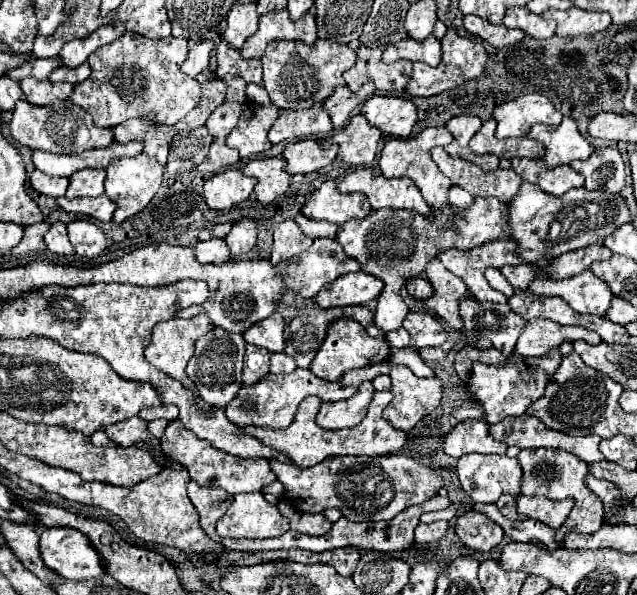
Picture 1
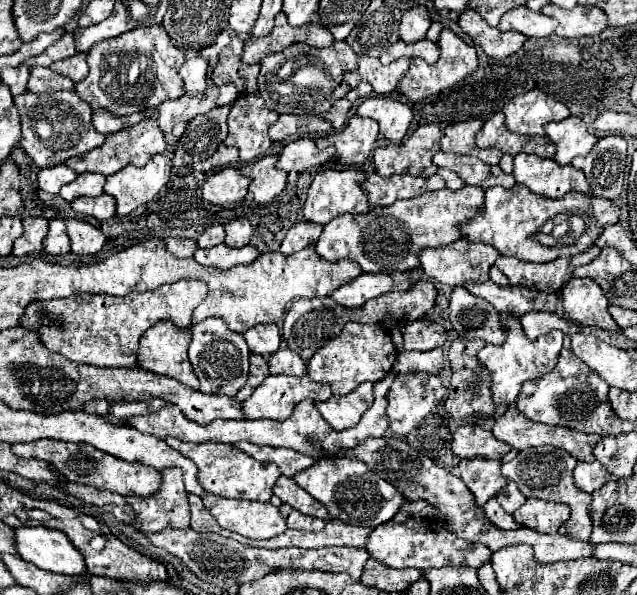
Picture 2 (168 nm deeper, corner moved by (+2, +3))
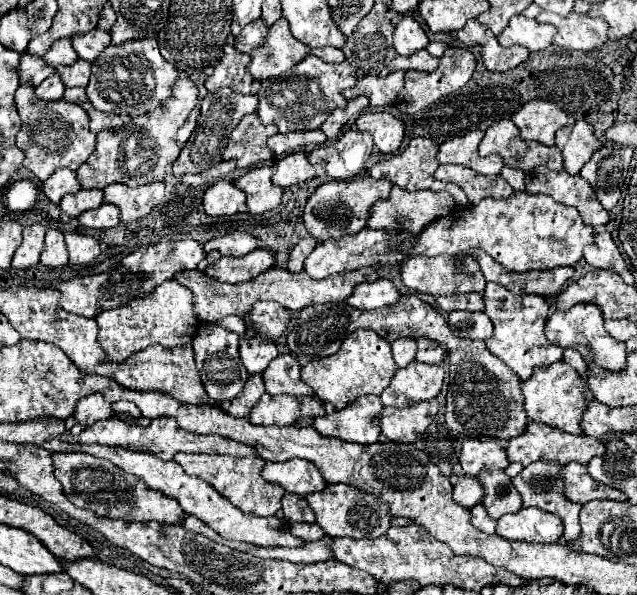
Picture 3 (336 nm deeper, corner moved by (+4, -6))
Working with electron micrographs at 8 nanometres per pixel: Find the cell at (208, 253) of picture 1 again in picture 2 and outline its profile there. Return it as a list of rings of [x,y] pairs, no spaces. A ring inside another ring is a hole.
[[[224,244],[202,250],[198,248],[194,254],[194,260],[202,266],[214,266],[214,268],[232,268],[236,264],[252,264],[258,258],[258,250],[254,246],[244,246],[244,248],[228,248]]]

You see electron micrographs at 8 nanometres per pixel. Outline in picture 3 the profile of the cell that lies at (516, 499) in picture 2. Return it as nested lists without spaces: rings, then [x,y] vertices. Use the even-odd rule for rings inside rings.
[[[484,469],[480,471],[480,483],[486,489],[486,497],[482,505],[486,507],[492,519],[500,519],[506,513],[518,513],[522,509],[522,497],[512,485],[510,477],[500,469]]]

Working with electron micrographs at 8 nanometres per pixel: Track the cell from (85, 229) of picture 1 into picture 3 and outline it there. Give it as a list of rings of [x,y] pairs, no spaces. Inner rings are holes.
[[[66,233],[66,247],[70,255],[70,263],[86,265],[100,255],[98,239],[82,233]]]

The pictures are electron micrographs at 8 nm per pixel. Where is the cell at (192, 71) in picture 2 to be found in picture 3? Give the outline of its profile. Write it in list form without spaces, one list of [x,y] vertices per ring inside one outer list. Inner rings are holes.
[[[180,75],[174,85],[174,99],[166,99],[158,109],[132,117],[120,129],[110,129],[98,133],[96,151],[88,157],[86,163],[78,167],[78,181],[82,189],[104,189],[112,183],[126,183],[130,187],[140,187],[152,181],[164,181],[166,169],[180,155],[176,143],[176,131],[186,121],[192,107],[198,103],[198,89],[188,75]]]

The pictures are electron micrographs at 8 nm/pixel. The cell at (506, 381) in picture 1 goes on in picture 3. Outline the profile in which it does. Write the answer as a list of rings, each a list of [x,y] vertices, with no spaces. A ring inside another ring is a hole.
[[[486,283],[484,289],[486,309],[484,313],[494,323],[494,335],[486,341],[486,347],[492,355],[500,357],[518,377],[520,381],[530,379],[536,367],[550,367],[552,363],[562,359],[564,349],[550,343],[544,335],[544,323],[548,313],[548,303],[540,295],[514,295],[498,283]]]

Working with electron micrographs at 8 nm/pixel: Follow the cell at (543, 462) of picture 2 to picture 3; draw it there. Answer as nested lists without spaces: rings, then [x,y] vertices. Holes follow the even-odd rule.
[[[538,461],[538,463],[530,463],[526,465],[514,479],[514,487],[518,489],[518,493],[522,495],[522,501],[526,507],[538,507],[542,511],[554,513],[558,517],[562,517],[564,521],[564,539],[568,543],[578,541],[580,535],[580,523],[578,523],[578,513],[580,513],[580,505],[572,503],[570,499],[566,499],[566,495],[562,495],[562,465],[558,463],[546,463],[546,461]]]

